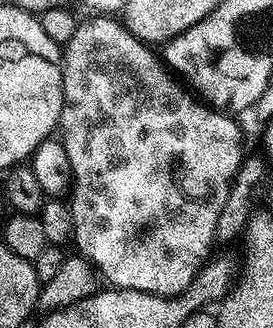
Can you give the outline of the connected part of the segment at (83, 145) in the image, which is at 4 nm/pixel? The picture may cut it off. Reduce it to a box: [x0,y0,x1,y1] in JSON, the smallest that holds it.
[58,16,246,299]

